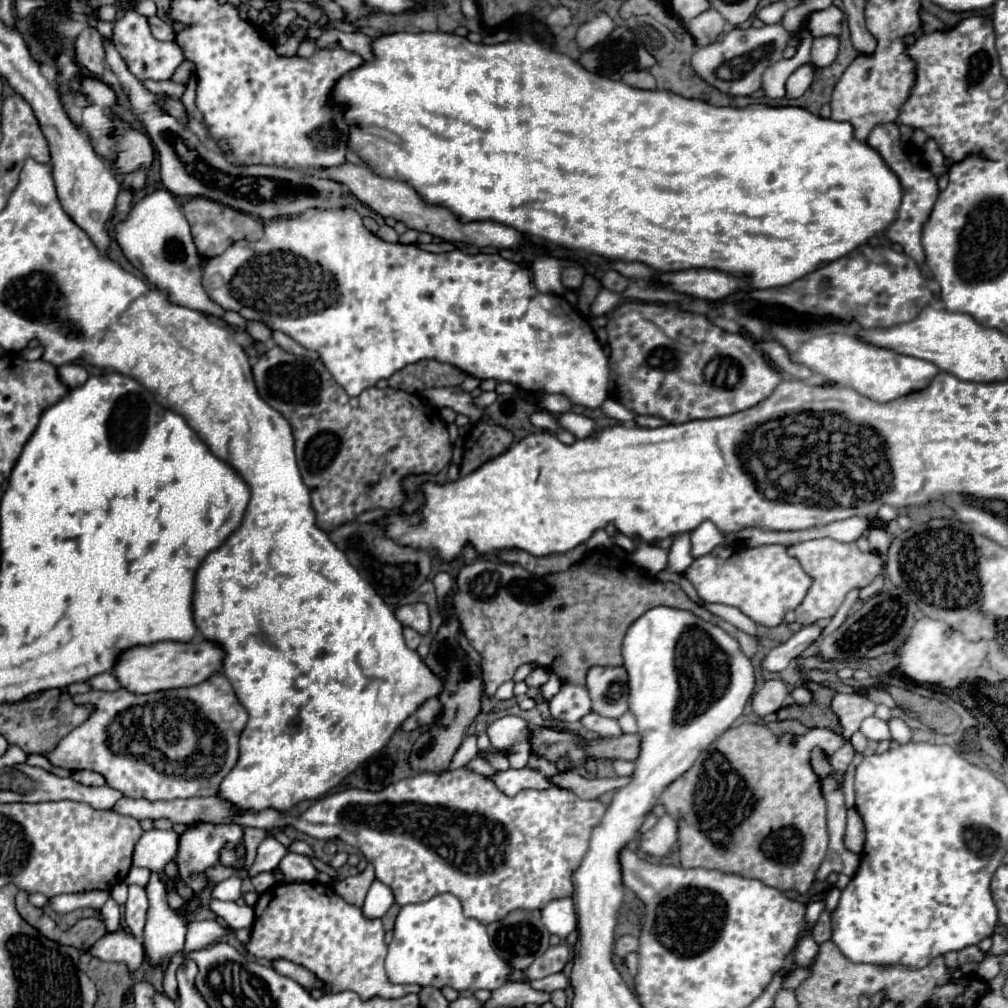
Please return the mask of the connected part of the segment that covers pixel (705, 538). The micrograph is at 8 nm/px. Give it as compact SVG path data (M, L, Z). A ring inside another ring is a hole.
M704 521L704 523L690 535L690 539L692 539L692 557L702 557L702 555L710 553L716 545L728 543L726 535L722 535L712 521Z

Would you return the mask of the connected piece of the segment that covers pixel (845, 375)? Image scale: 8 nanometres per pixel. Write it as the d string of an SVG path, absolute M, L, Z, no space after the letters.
M820 333L810 341L804 341L796 353L790 353L790 359L824 375L830 383L852 387L854 391L878 403L894 401L906 393L924 389L928 381L940 371L934 363L864 343L862 339L848 333Z

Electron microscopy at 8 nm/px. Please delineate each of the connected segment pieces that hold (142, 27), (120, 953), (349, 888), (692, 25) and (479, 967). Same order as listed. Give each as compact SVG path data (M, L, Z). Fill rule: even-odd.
M138 11L120 13L118 19L112 23L112 43L116 45L118 53L128 65L128 71L138 81L166 81L172 79L178 65L184 61L184 53L176 41L158 41L152 37L148 27L148 17L140 15Z
M120 929L118 933L108 933L108 935L100 937L90 947L90 953L92 953L92 957L98 957L102 961L122 961L130 969L140 967L142 959L144 959L142 943L126 929Z
M368 863L368 867L358 873L358 875L352 875L352 877L344 877L344 879L336 879L332 883L332 889L348 903L356 905L356 907L362 907L364 899L366 899L366 893L374 881L374 867Z
M708 9L706 13L700 13L698 17L694 17L686 25L686 29L694 37L696 43L706 45L706 43L712 43L724 31L724 25L726 25L726 21L722 19L722 15L714 9Z
M440 893L434 895L430 901L404 905L396 917L394 937L388 949L386 957L386 973L390 981L404 985L404 983L416 983L420 987L454 987L456 991L478 991L478 989L498 989L504 985L504 973L512 971L504 965L504 961L496 955L490 937L486 933L486 927L470 917L464 917L460 901L452 893Z

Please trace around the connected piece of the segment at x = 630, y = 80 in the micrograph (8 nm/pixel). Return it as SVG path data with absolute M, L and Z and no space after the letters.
M634 71L634 73L626 73L626 77L622 77L622 81L630 87L636 87L636 89L656 89L656 81L654 77L650 75L650 71Z

